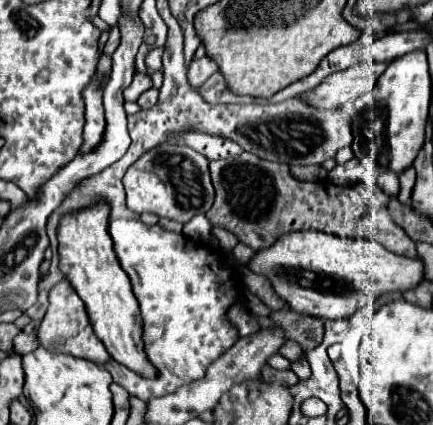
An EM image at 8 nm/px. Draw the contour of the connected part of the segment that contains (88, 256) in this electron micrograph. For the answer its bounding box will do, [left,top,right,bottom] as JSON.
[57,201,155,377]

